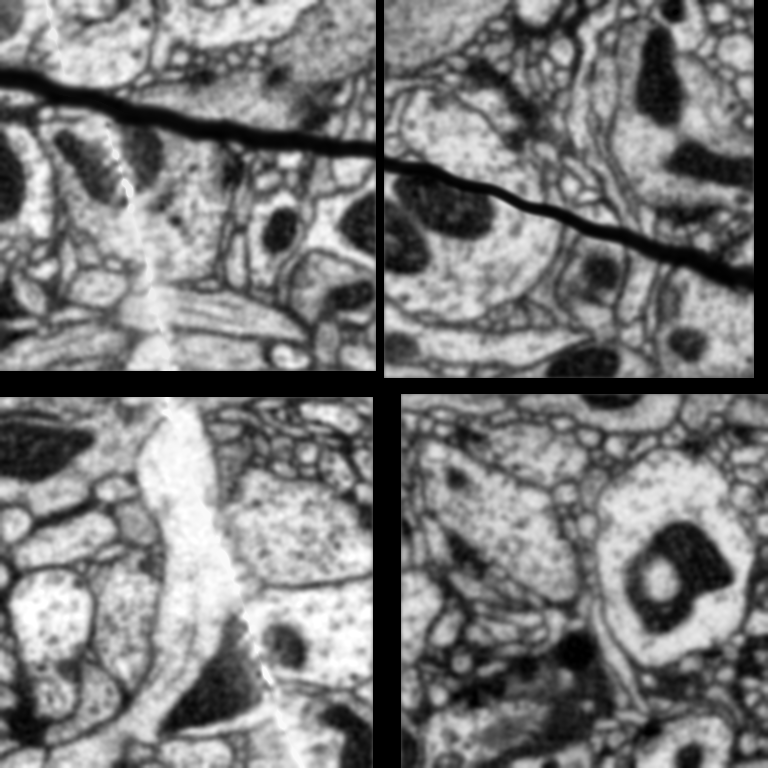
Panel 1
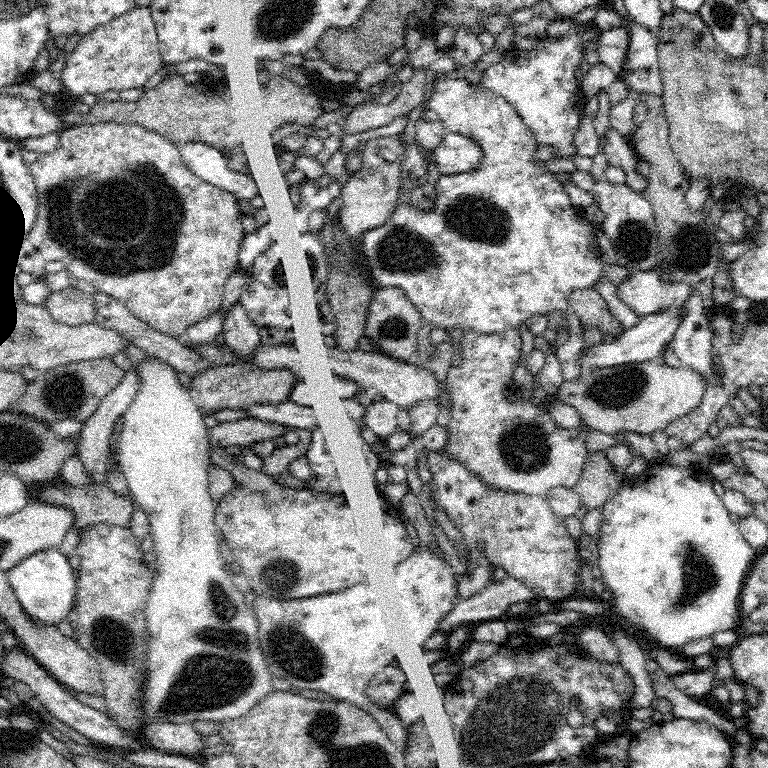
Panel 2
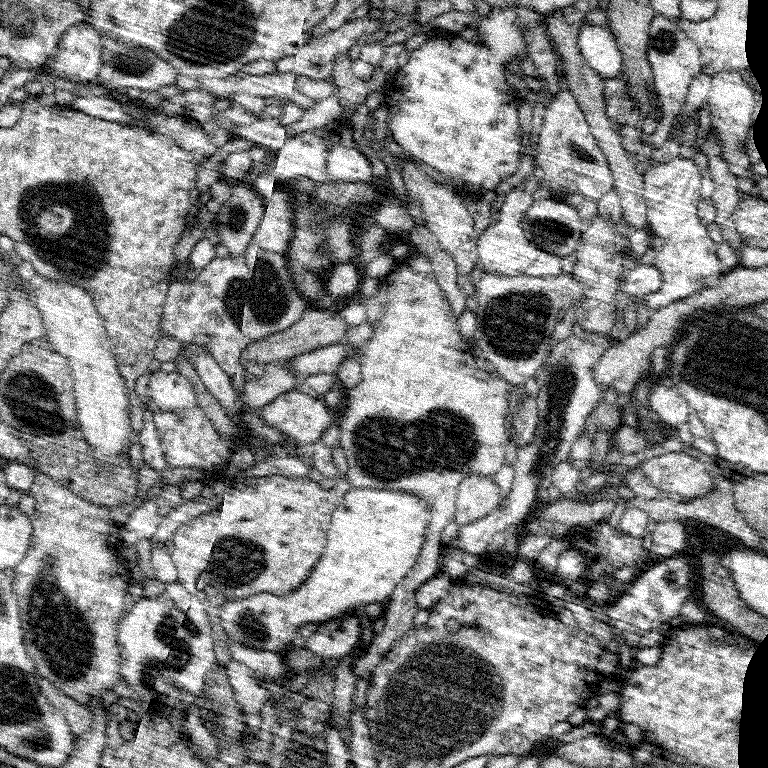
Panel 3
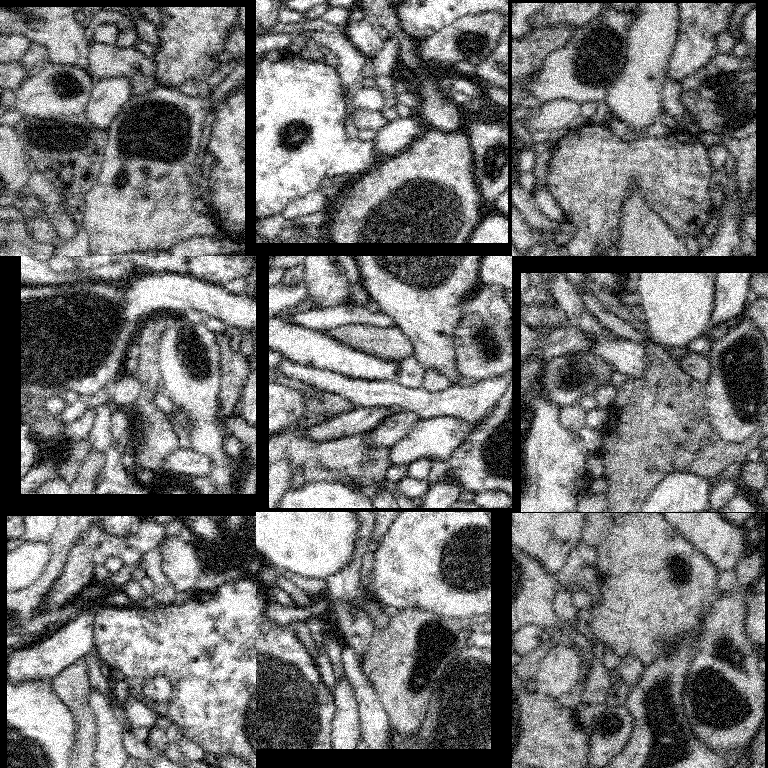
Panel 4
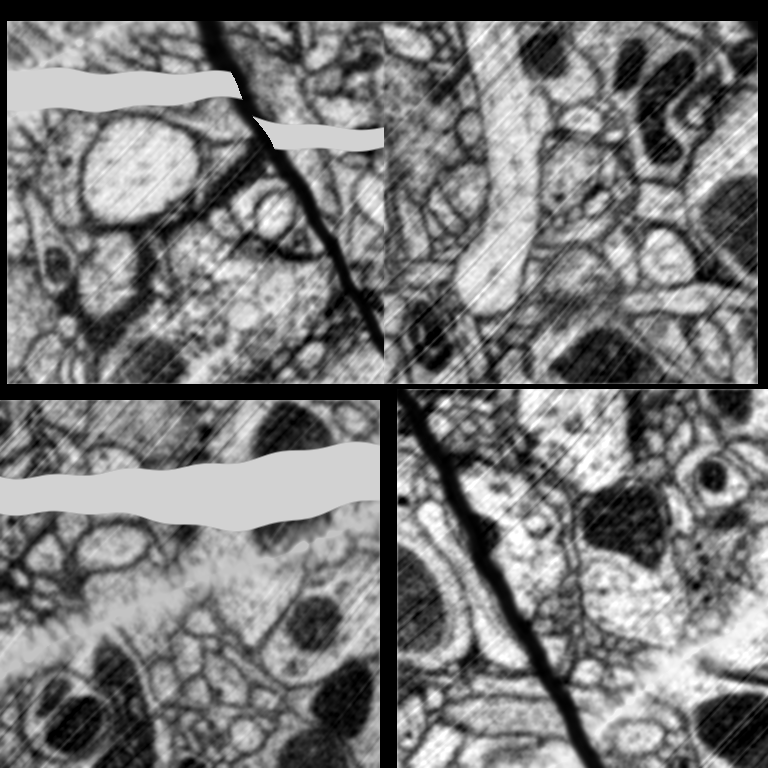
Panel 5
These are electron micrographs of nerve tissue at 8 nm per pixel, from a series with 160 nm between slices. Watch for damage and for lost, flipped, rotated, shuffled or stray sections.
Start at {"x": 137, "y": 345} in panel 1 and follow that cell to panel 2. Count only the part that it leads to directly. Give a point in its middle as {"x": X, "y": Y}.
{"x": 96, "y": 430}

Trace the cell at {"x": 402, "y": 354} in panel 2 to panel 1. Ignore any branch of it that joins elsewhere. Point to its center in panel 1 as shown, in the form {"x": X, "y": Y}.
{"x": 323, "y": 287}

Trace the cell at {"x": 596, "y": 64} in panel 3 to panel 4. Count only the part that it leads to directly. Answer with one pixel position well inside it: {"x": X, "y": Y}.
{"x": 108, "y": 96}

